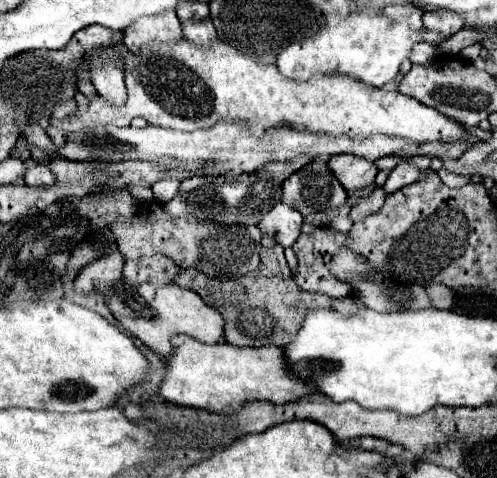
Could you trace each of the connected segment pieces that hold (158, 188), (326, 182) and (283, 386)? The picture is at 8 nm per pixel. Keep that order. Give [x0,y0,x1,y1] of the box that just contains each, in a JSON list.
[[152,176,180,204],[282,158,348,216],[158,334,316,414]]

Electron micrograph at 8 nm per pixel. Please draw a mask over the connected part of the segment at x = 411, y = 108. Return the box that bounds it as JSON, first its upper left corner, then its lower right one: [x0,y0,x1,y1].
[80,40,472,144]

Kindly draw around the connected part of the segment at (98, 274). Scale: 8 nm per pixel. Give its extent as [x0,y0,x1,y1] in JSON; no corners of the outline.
[74,248,124,292]

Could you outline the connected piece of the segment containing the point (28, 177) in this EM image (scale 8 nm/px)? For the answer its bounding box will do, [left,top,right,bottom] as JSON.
[24,164,56,186]

